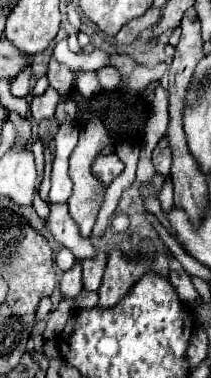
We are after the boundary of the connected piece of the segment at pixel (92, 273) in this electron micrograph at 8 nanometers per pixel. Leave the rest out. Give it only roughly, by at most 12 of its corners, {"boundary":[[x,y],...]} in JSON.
{"boundary":[[107,254],[81,262],[83,288],[99,290]]}

